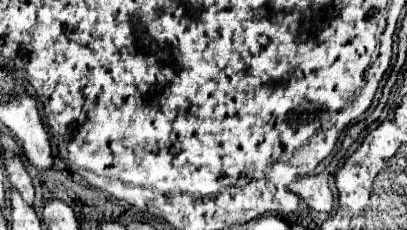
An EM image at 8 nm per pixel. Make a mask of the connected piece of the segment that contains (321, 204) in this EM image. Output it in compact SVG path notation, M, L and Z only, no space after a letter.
M316 175L316 177L300 177L292 183L292 191L310 207L316 211L324 211L330 213L332 205L334 205L334 197L332 191L328 187L328 179L324 175Z

